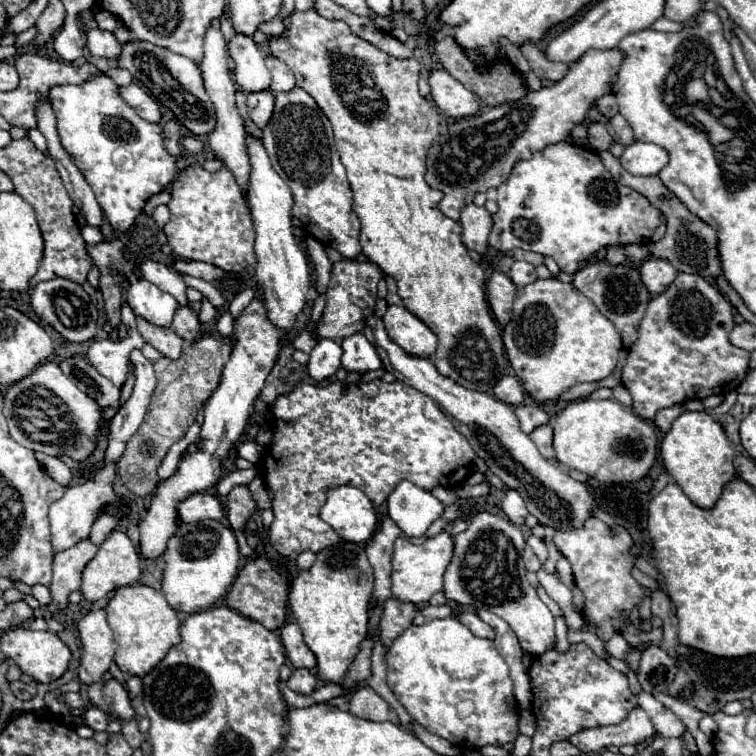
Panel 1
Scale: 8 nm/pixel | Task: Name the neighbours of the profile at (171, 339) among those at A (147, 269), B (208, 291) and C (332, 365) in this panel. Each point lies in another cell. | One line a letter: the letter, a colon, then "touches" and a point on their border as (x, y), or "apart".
A: apart
B: apart
C: apart

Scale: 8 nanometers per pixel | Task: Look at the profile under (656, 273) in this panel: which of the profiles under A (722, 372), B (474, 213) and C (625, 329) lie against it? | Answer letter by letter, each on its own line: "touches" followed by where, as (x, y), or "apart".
A: touches (667, 287)
B: apart
C: touches (642, 282)

